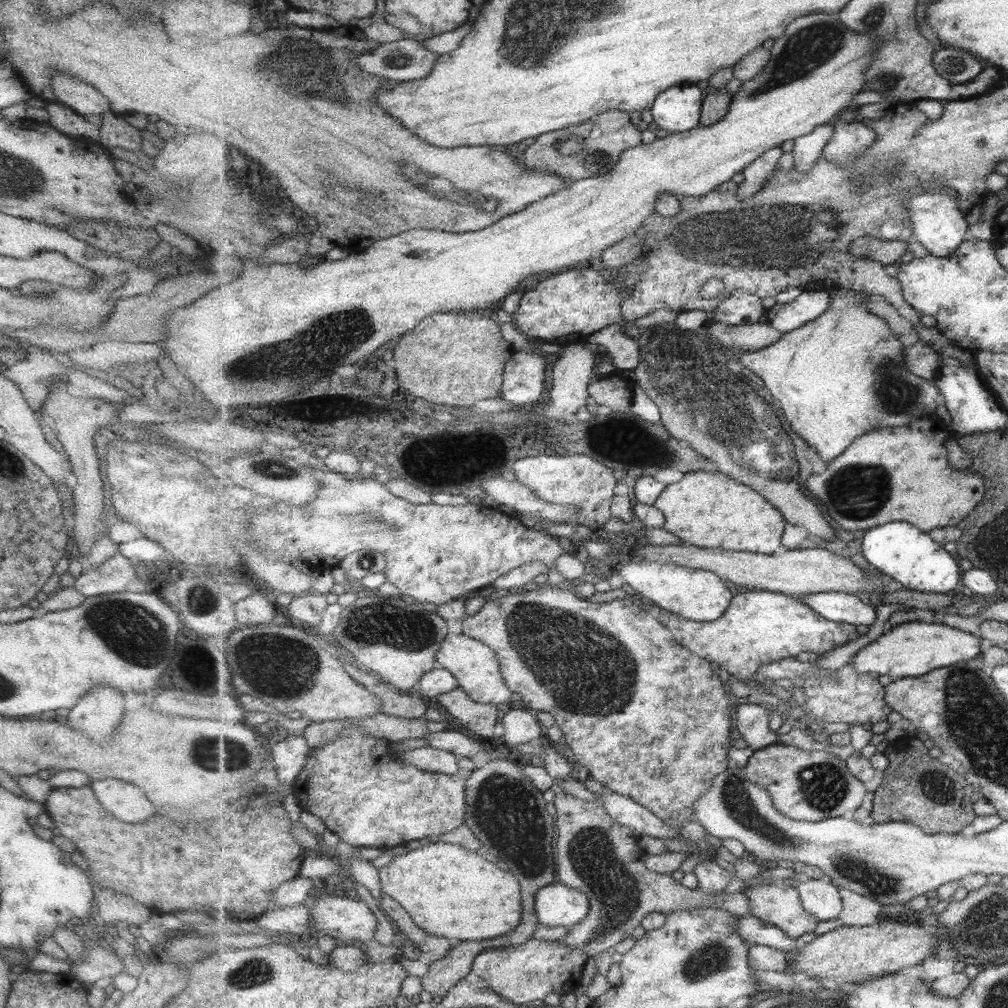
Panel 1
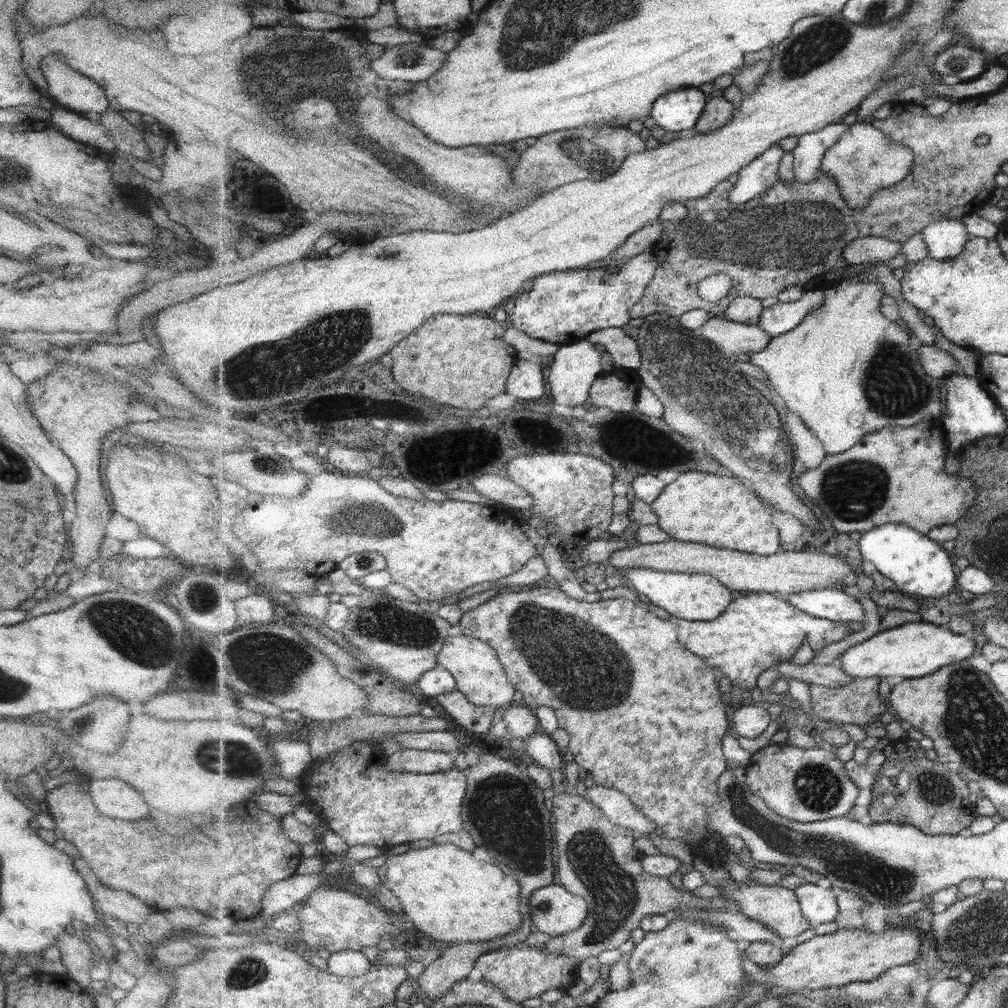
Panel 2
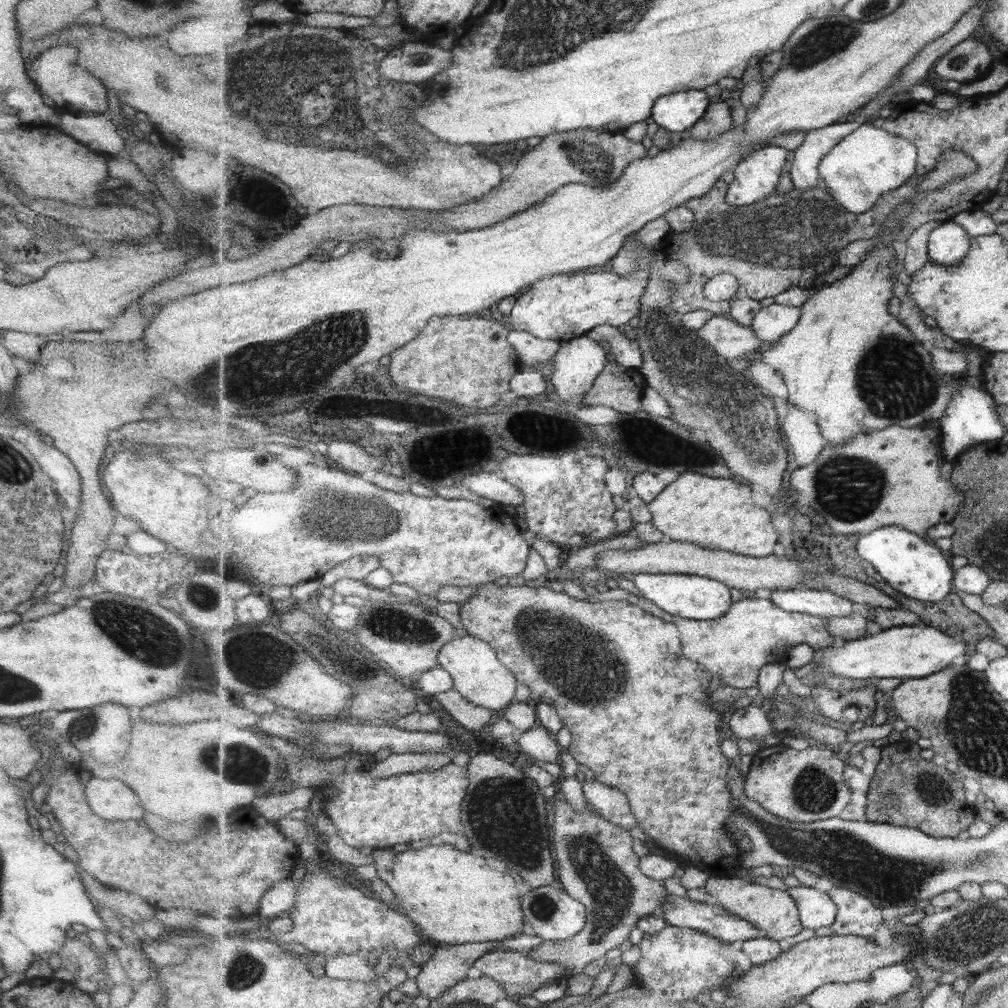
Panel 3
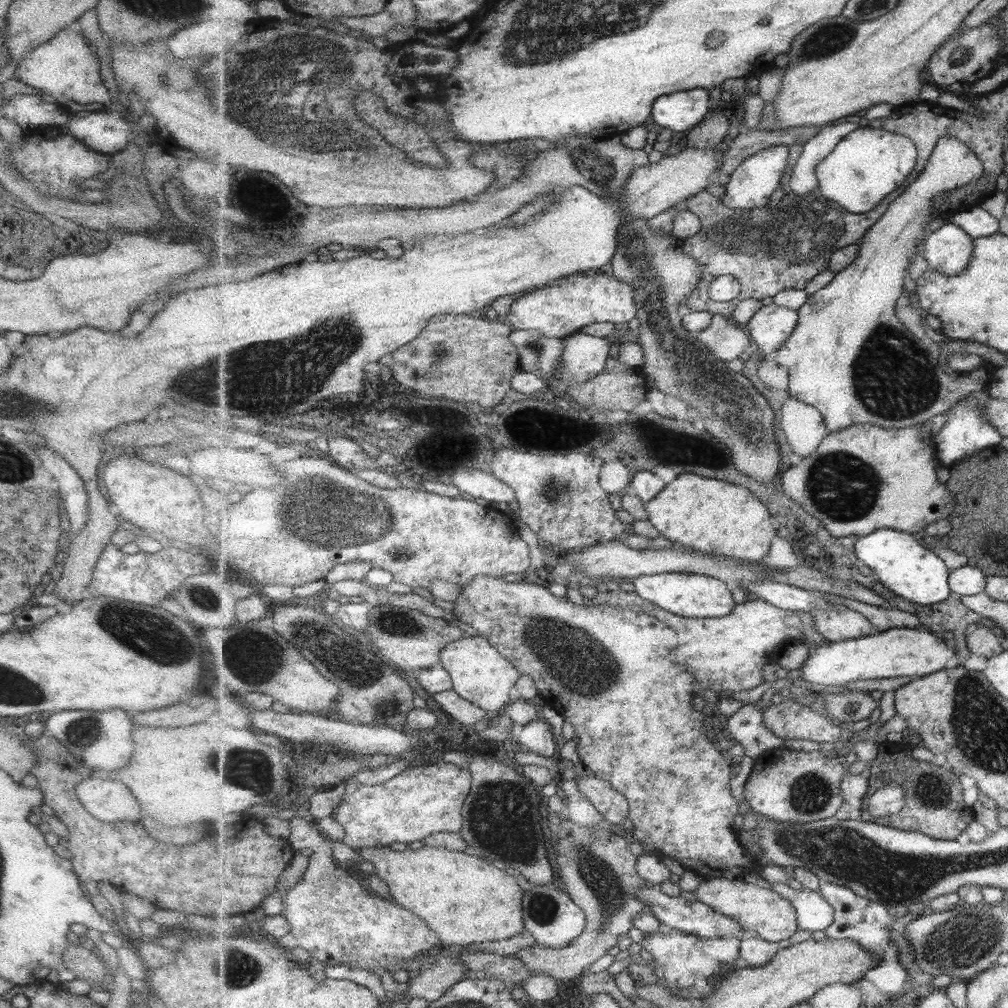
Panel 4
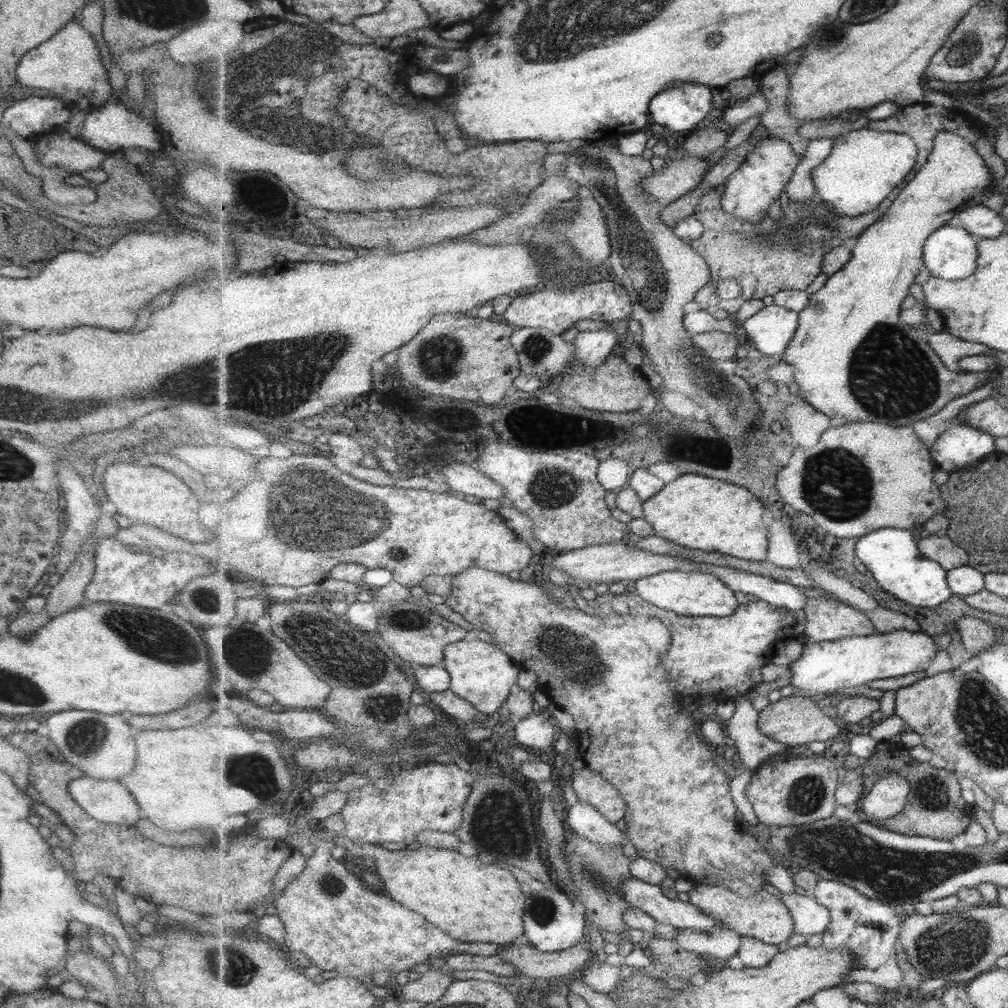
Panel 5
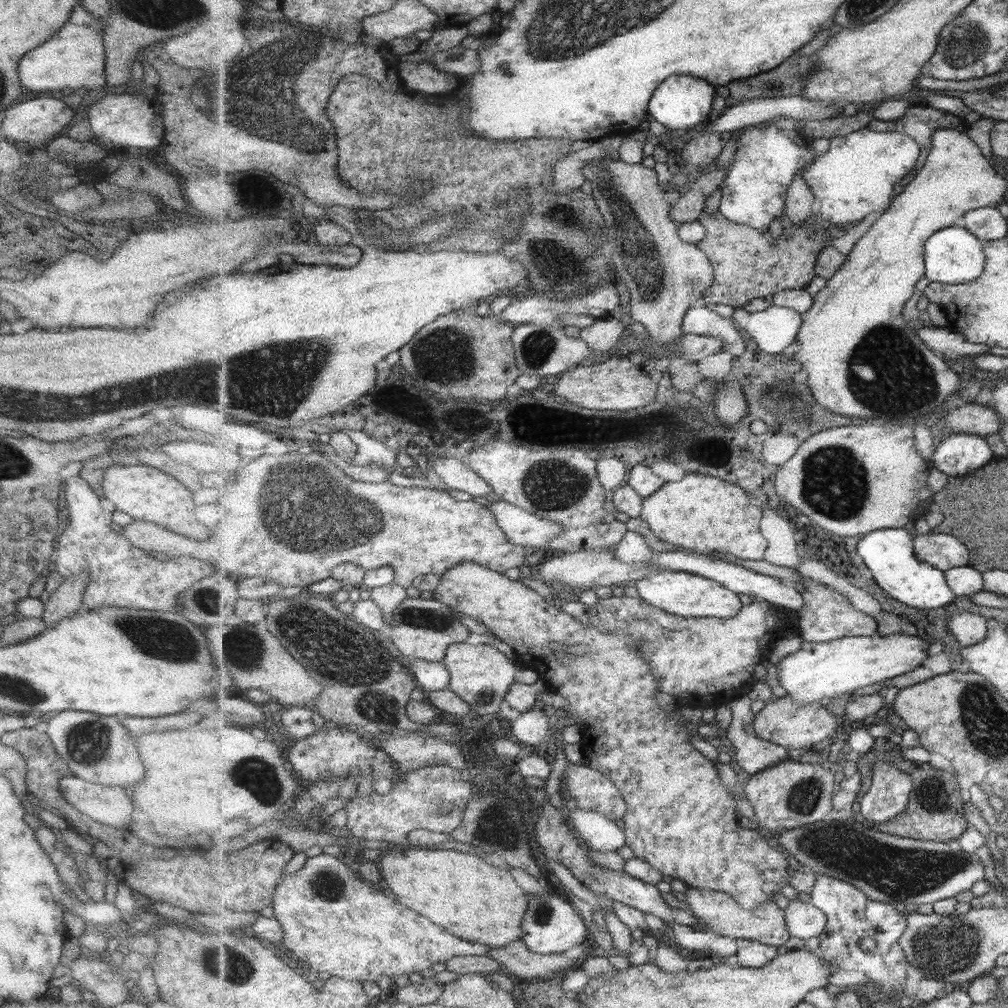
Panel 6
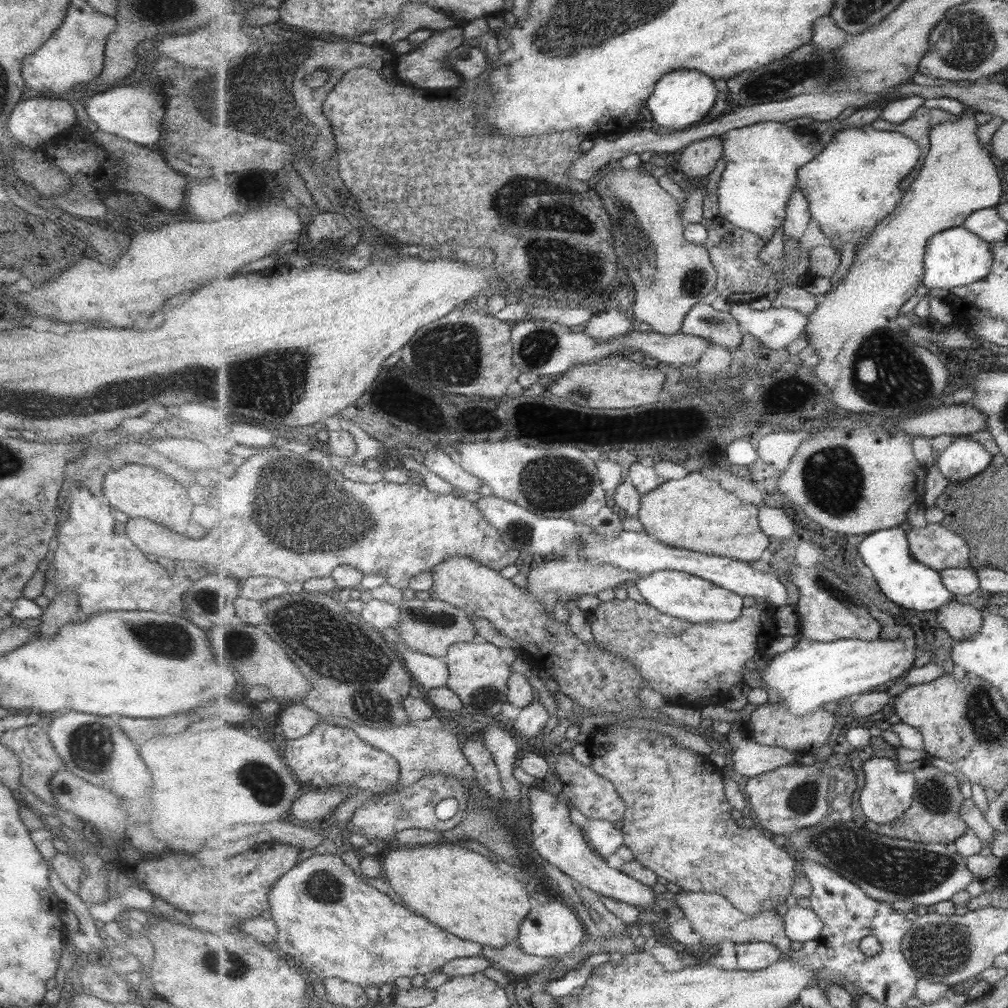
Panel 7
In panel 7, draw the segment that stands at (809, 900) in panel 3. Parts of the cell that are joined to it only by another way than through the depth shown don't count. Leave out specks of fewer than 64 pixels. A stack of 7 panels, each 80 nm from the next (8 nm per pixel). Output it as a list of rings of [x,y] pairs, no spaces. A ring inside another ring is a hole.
[[[793,906],[784,917],[787,936],[793,941],[809,942],[818,940],[824,927],[824,922],[813,909]]]

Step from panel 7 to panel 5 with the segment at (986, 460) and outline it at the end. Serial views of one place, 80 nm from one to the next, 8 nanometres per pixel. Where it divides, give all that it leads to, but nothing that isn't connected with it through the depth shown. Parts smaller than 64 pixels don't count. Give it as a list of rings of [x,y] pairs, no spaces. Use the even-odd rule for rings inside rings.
[[[967,421],[939,435],[930,447],[933,460],[940,470],[951,473],[969,468],[996,451],[996,438],[991,433],[973,428]]]

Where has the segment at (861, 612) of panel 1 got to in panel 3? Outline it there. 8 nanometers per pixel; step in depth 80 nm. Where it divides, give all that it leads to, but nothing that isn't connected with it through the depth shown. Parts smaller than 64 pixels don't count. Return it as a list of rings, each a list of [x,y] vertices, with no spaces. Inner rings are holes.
[[[775,589],[770,599],[787,612],[800,612],[820,617],[849,616],[859,611],[857,604],[845,597],[822,589]]]

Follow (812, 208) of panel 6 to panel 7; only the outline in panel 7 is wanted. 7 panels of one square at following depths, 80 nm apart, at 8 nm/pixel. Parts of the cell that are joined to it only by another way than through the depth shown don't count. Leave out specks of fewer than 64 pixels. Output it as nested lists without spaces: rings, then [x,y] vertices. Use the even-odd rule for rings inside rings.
[[[798,186],[788,204],[788,217],[783,226],[786,238],[792,238],[798,242],[807,232],[812,219],[808,202],[802,188]]]

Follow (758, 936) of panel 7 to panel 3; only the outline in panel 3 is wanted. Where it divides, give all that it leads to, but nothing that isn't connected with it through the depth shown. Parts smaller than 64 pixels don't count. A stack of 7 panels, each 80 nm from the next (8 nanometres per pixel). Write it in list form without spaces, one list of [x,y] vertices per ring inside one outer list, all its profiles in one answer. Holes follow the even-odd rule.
[[[735,876],[711,877],[704,889],[709,895],[709,901],[722,905],[727,911],[743,920],[752,922],[761,932],[764,932],[765,937],[770,939],[780,942],[797,936],[804,928],[797,902],[786,890],[744,882]]]

